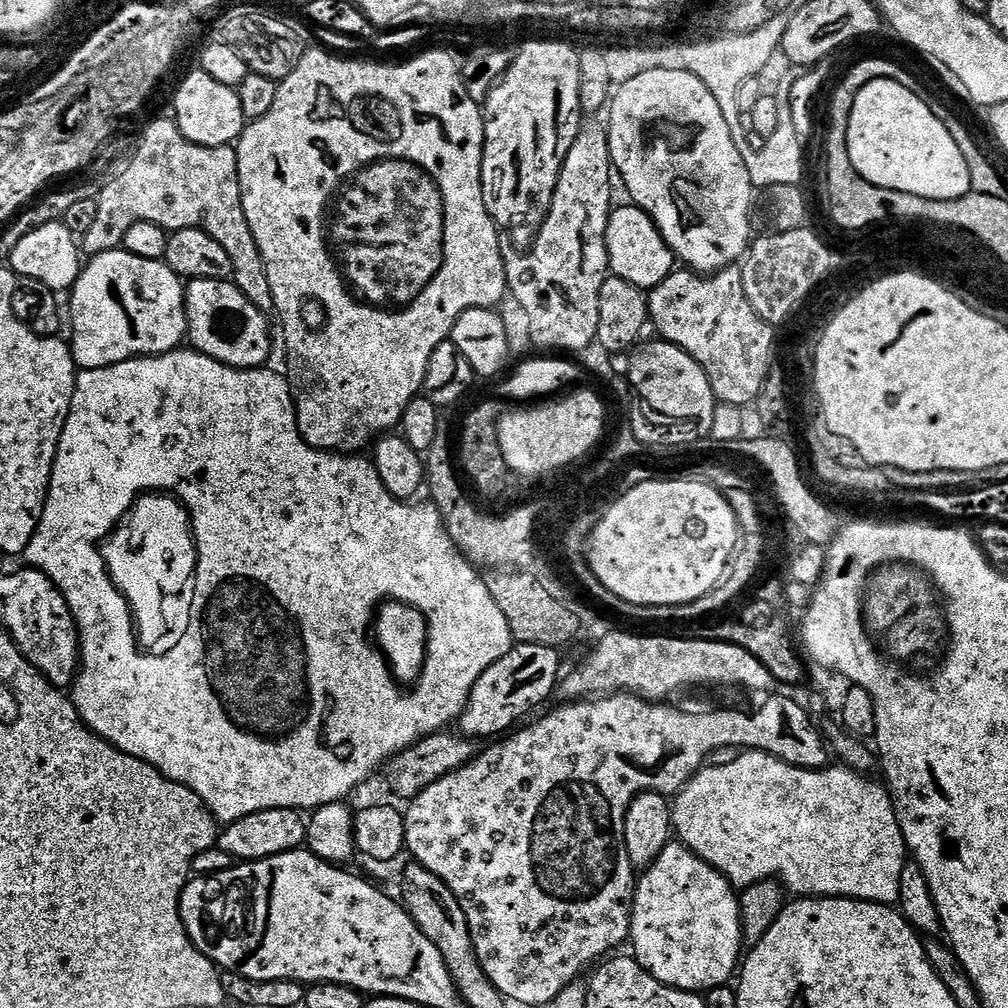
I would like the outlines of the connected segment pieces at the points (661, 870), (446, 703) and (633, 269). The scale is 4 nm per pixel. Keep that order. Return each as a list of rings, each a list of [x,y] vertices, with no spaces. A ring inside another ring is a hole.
[[[670,842],[666,846],[666,850],[662,850],[662,854],[658,854],[656,861],[649,868],[643,869],[639,873],[636,881],[636,893],[634,894],[634,902],[632,903],[632,930],[630,933],[631,951],[634,953],[634,959],[642,965],[647,972],[650,973],[658,982],[662,982],[671,988],[680,988],[684,992],[703,993],[710,988],[723,988],[729,983],[728,980],[737,975],[738,969],[742,964],[742,945],[744,944],[744,931],[740,925],[740,897],[737,889],[732,887],[732,883],[727,880],[714,866],[710,866],[702,858],[695,856],[690,849],[682,843]]]
[[[181,346],[181,347],[179,347],[179,348],[175,348],[175,350],[174,350],[174,351],[172,351],[172,352],[164,352],[164,353],[162,353],[162,355],[161,355],[161,356],[136,356],[136,357],[134,357],[134,359],[133,359],[133,360],[127,360],[127,361],[126,361],[126,362],[118,362],[118,363],[117,363],[117,364],[111,364],[111,365],[110,365],[110,366],[106,366],[106,367],[105,367],[105,368],[86,368],[86,369],[83,369],[83,371],[81,371],[81,372],[80,372],[80,373],[79,373],[79,375],[77,375],[77,378],[76,378],[76,389],[75,389],[75,390],[74,390],[74,398],[73,398],[73,399],[72,399],[72,401],[71,401],[71,402],[70,402],[70,414],[69,414],[69,415],[68,415],[68,417],[67,417],[67,418],[66,418],[66,426],[65,426],[65,427],[64,427],[64,429],[63,429],[63,430],[62,430],[62,438],[61,438],[61,439],[60,439],[60,441],[59,441],[59,442],[58,442],[58,446],[57,446],[57,447],[56,447],[56,460],[55,460],[55,461],[54,461],[54,463],[52,463],[52,477],[51,477],[51,478],[50,478],[50,486],[49,486],[49,487],[48,487],[48,497],[47,497],[47,498],[46,498],[46,502],[45,502],[45,503],[44,503],[44,513],[43,513],[43,514],[42,514],[42,518],[41,518],[41,519],[40,519],[40,521],[39,521],[39,522],[38,522],[38,530],[34,530],[34,538],[30,538],[30,546],[26,546],[26,550],[25,550],[25,551],[24,551],[24,554],[23,554],[23,559],[24,559],[24,560],[25,560],[25,561],[26,561],[26,564],[27,564],[27,567],[30,567],[30,568],[34,568],[34,569],[36,569],[36,571],[38,571],[38,572],[41,572],[41,573],[42,573],[42,574],[46,574],[46,575],[47,575],[47,576],[48,576],[48,577],[50,577],[50,579],[52,579],[52,581],[53,581],[53,582],[54,582],[54,583],[56,583],[56,584],[57,584],[57,585],[58,585],[58,587],[59,587],[59,588],[60,588],[60,593],[62,593],[62,594],[63,594],[63,595],[64,595],[64,597],[65,597],[65,598],[66,598],[66,602],[67,602],[67,603],[68,603],[68,605],[69,605],[69,606],[70,606],[70,610],[71,610],[71,611],[72,611],[72,616],[73,616],[73,617],[74,617],[74,619],[76,619],[76,630],[77,630],[77,632],[79,632],[79,634],[80,634],[80,662],[79,662],[79,665],[78,665],[78,671],[77,671],[77,674],[76,674],[76,679],[75,679],[75,681],[74,681],[74,683],[73,683],[73,684],[72,684],[72,685],[71,685],[71,688],[70,688],[70,699],[71,699],[71,702],[72,702],[72,705],[73,705],[73,706],[75,706],[75,708],[76,708],[76,709],[77,709],[77,710],[78,710],[78,714],[79,714],[79,715],[80,715],[80,718],[81,718],[81,720],[83,720],[83,722],[84,722],[84,724],[85,724],[85,726],[87,726],[87,727],[88,727],[88,729],[89,729],[89,730],[91,730],[91,731],[92,731],[92,732],[93,732],[93,733],[94,733],[94,734],[95,734],[95,736],[101,736],[101,738],[103,738],[103,740],[105,740],[105,741],[106,741],[106,742],[110,742],[110,743],[111,743],[111,744],[112,744],[112,745],[114,745],[114,747],[115,747],[115,748],[119,748],[119,749],[120,749],[120,751],[122,751],[122,752],[125,752],[125,753],[126,753],[126,754],[130,754],[130,755],[131,755],[131,756],[133,756],[133,757],[134,757],[134,758],[138,758],[138,759],[139,759],[139,760],[145,760],[145,761],[146,761],[146,763],[147,763],[147,764],[149,764],[149,765],[150,765],[150,766],[154,766],[154,767],[155,767],[155,768],[156,768],[156,769],[158,769],[158,771],[160,771],[160,773],[161,773],[161,774],[163,774],[163,776],[164,776],[164,777],[166,777],[166,779],[167,779],[167,780],[173,780],[173,781],[174,781],[174,782],[178,782],[178,783],[179,783],[179,784],[181,784],[181,785],[182,785],[182,786],[186,786],[186,787],[187,787],[187,788],[189,788],[189,789],[190,789],[190,790],[194,790],[194,794],[198,794],[198,798],[202,798],[202,802],[203,802],[203,803],[204,803],[204,804],[205,804],[205,806],[206,806],[206,807],[208,807],[208,808],[209,808],[209,810],[211,810],[211,811],[212,811],[212,816],[213,816],[213,818],[215,818],[215,820],[217,820],[217,822],[219,822],[219,823],[220,823],[220,824],[221,824],[221,825],[225,825],[225,824],[232,824],[232,823],[234,823],[234,821],[236,821],[236,820],[237,820],[237,819],[238,819],[238,818],[246,818],[246,814],[254,814],[254,813],[255,813],[255,812],[261,812],[261,811],[262,811],[262,810],[270,810],[270,809],[271,809],[271,808],[295,808],[295,809],[297,809],[297,810],[305,810],[305,809],[304,809],[304,808],[308,808],[308,809],[307,809],[307,810],[315,810],[315,809],[318,809],[318,808],[321,808],[321,807],[322,807],[322,806],[323,806],[323,805],[324,805],[324,804],[338,804],[338,803],[341,803],[341,802],[344,802],[344,801],[347,801],[347,800],[348,800],[348,799],[349,799],[349,798],[348,798],[348,797],[347,797],[347,796],[348,796],[348,795],[350,795],[350,794],[351,794],[351,792],[352,792],[352,791],[354,791],[354,790],[355,790],[355,788],[356,788],[356,787],[358,787],[358,786],[359,786],[359,784],[360,784],[360,783],[362,783],[362,782],[363,782],[363,780],[364,780],[364,779],[366,779],[366,778],[367,778],[367,776],[368,776],[368,775],[370,775],[370,774],[371,774],[371,772],[372,772],[372,771],[374,771],[374,770],[375,770],[375,768],[380,768],[380,769],[383,769],[383,768],[384,768],[384,767],[385,767],[385,765],[387,765],[387,763],[388,763],[388,761],[389,761],[389,760],[391,760],[391,759],[392,759],[392,757],[394,757],[394,756],[396,756],[396,755],[398,755],[398,753],[400,753],[400,752],[401,752],[401,751],[402,751],[402,750],[406,750],[406,749],[407,749],[407,748],[408,748],[408,747],[410,747],[410,746],[411,746],[411,744],[417,744],[417,742],[418,742],[418,741],[419,741],[419,740],[420,740],[420,739],[421,739],[421,738],[422,738],[422,737],[424,737],[424,736],[430,736],[430,735],[432,735],[432,733],[433,733],[433,732],[438,732],[438,731],[441,731],[441,730],[444,730],[444,729],[447,729],[447,728],[448,728],[448,727],[449,727],[449,725],[451,725],[451,724],[448,724],[448,723],[450,723],[450,722],[451,722],[451,720],[452,720],[452,723],[453,723],[453,722],[456,722],[456,721],[459,721],[459,718],[460,718],[460,716],[461,716],[461,714],[463,714],[463,713],[464,713],[464,707],[465,707],[465,706],[466,706],[466,702],[467,702],[467,701],[468,701],[468,699],[469,699],[469,698],[470,698],[470,694],[471,694],[471,693],[472,693],[472,691],[473,691],[473,690],[474,690],[474,684],[475,684],[475,683],[476,683],[476,682],[478,682],[478,678],[482,678],[482,674],[483,674],[483,673],[484,673],[484,671],[486,671],[486,669],[488,669],[488,668],[489,668],[489,667],[490,667],[490,666],[494,666],[494,662],[498,662],[498,658],[502,658],[502,657],[503,657],[503,656],[505,656],[505,655],[506,655],[506,654],[507,654],[507,653],[508,653],[508,652],[509,652],[509,651],[510,651],[510,649],[512,649],[512,647],[513,647],[513,646],[514,646],[514,639],[513,639],[513,637],[512,637],[512,634],[511,634],[511,630],[510,630],[510,626],[508,626],[508,625],[507,625],[507,620],[506,620],[506,618],[505,618],[505,617],[504,617],[504,616],[503,616],[503,614],[502,614],[502,610],[500,610],[500,609],[499,609],[499,608],[498,608],[498,603],[496,603],[496,602],[495,602],[495,600],[494,600],[494,598],[492,598],[492,597],[491,597],[491,594],[490,594],[490,591],[488,591],[488,590],[487,590],[487,588],[486,588],[486,586],[485,586],[485,585],[484,585],[484,576],[483,576],[483,575],[481,575],[481,573],[480,573],[480,572],[479,572],[479,571],[477,571],[477,569],[476,569],[476,568],[475,568],[475,567],[474,567],[474,565],[473,565],[473,563],[472,563],[472,561],[471,561],[471,560],[467,560],[467,558],[465,558],[465,556],[464,556],[464,555],[463,555],[463,554],[462,554],[462,553],[461,553],[461,551],[460,551],[460,549],[459,549],[459,548],[457,548],[457,546],[456,546],[456,543],[455,543],[455,542],[453,542],[453,540],[452,540],[452,539],[451,539],[451,538],[450,538],[450,534],[449,534],[449,533],[448,533],[448,531],[446,531],[446,530],[445,530],[445,528],[444,528],[444,519],[442,519],[442,518],[441,518],[441,516],[440,516],[440,511],[438,511],[438,510],[437,510],[437,508],[436,508],[436,506],[435,506],[435,504],[433,504],[433,503],[431,503],[431,502],[425,502],[425,504],[420,504],[420,503],[421,503],[421,502],[405,502],[405,501],[403,501],[403,500],[395,500],[395,498],[394,498],[394,497],[393,497],[393,496],[392,496],[392,495],[391,495],[391,494],[390,494],[390,490],[386,490],[386,486],[382,486],[382,478],[378,478],[378,470],[377,470],[377,469],[376,469],[376,466],[375,466],[375,464],[373,464],[373,463],[372,463],[372,461],[371,461],[371,459],[368,459],[368,458],[365,458],[365,457],[364,457],[364,460],[363,460],[363,458],[362,458],[362,457],[363,457],[363,455],[360,455],[360,454],[341,454],[341,453],[338,453],[338,452],[324,452],[324,451],[322,451],[322,449],[321,449],[321,448],[311,448],[311,446],[309,446],[309,444],[307,444],[307,442],[306,442],[306,441],[304,441],[304,439],[303,439],[303,438],[302,438],[302,434],[301,434],[301,433],[300,433],[300,427],[299,427],[299,426],[298,426],[298,422],[297,422],[297,421],[296,421],[296,404],[295,404],[295,403],[294,403],[294,401],[292,401],[292,385],[291,385],[291,384],[289,384],[289,382],[288,382],[288,378],[287,378],[287,375],[284,375],[284,374],[281,374],[281,373],[280,373],[280,376],[279,376],[279,374],[278,374],[278,373],[276,373],[276,372],[271,372],[271,370],[270,370],[270,369],[271,369],[271,367],[268,367],[268,366],[265,366],[265,367],[262,367],[262,368],[231,368],[231,367],[230,367],[230,366],[226,366],[226,365],[225,365],[225,364],[223,364],[223,363],[222,363],[222,362],[218,362],[218,361],[217,361],[217,360],[215,360],[215,359],[214,359],[214,358],[210,358],[210,357],[209,357],[209,356],[207,356],[207,355],[206,355],[206,354],[202,354],[202,353],[201,353],[201,352],[197,352],[197,351],[195,351],[195,350],[193,350],[193,349],[192,349],[192,348],[191,348],[191,347],[188,347],[188,346]],[[147,492],[165,492],[165,494],[166,494],[166,495],[168,495],[168,496],[172,496],[172,495],[176,495],[176,496],[177,496],[177,498],[178,498],[178,499],[180,499],[180,500],[181,500],[181,502],[182,502],[182,503],[184,503],[184,506],[185,506],[185,508],[186,508],[186,509],[187,509],[187,510],[188,510],[188,525],[184,525],[184,524],[180,524],[180,525],[178,525],[178,526],[177,526],[177,528],[175,528],[175,526],[174,526],[174,525],[172,525],[172,524],[136,524],[136,512],[135,512],[135,510],[134,510],[134,509],[132,509],[132,507],[136,507],[136,508],[148,508],[148,507],[150,507],[150,506],[151,506],[151,504],[152,504],[152,500],[151,500],[151,498],[150,498],[150,497],[148,497],[148,496],[144,496],[144,495],[146,495],[146,494],[147,494]],[[386,600],[401,600],[401,602],[402,602],[402,603],[403,603],[403,604],[409,604],[409,605],[410,605],[410,606],[414,606],[414,607],[415,607],[415,608],[416,608],[416,609],[417,609],[417,610],[418,610],[418,611],[419,611],[419,612],[420,612],[420,613],[422,613],[422,615],[424,615],[424,617],[425,617],[425,618],[426,618],[426,619],[428,619],[428,657],[427,657],[427,658],[426,658],[426,662],[425,662],[425,663],[424,663],[424,672],[423,672],[423,674],[422,674],[422,675],[421,675],[421,676],[420,676],[420,678],[419,678],[419,681],[418,681],[418,683],[417,683],[417,684],[416,684],[416,685],[415,685],[415,686],[412,686],[412,687],[409,687],[409,688],[408,688],[408,689],[407,689],[407,690],[405,690],[405,689],[404,689],[404,688],[403,688],[403,687],[402,687],[402,685],[401,685],[401,683],[400,683],[400,681],[399,681],[399,680],[397,680],[397,679],[396,679],[396,677],[395,677],[395,676],[393,676],[393,675],[392,675],[392,672],[391,672],[391,670],[389,670],[389,668],[388,668],[388,661],[387,661],[387,660],[385,660],[385,659],[384,659],[384,657],[383,657],[383,656],[381,656],[381,654],[380,654],[380,649],[379,649],[379,648],[377,648],[377,647],[376,647],[376,645],[375,645],[375,643],[373,643],[373,641],[372,641],[372,640],[371,640],[371,639],[370,639],[370,623],[371,623],[371,622],[372,622],[372,621],[373,621],[373,618],[374,618],[374,613],[375,613],[375,611],[376,611],[376,609],[377,609],[377,608],[379,608],[379,607],[380,607],[380,605],[381,605],[381,604],[383,604],[383,603],[384,603],[384,601],[386,601]],[[138,616],[140,616],[140,640],[144,640],[144,658],[138,658],[138,656],[140,656],[140,652],[136,652],[136,650],[134,650],[134,640],[132,640],[132,636],[130,636],[130,622],[132,622],[132,624],[138,624]]]
[[[613,207],[612,213],[608,215],[606,230],[608,267],[611,275],[622,278],[639,288],[651,290],[659,286],[672,273],[674,257],[656,223],[641,208],[627,207]]]

